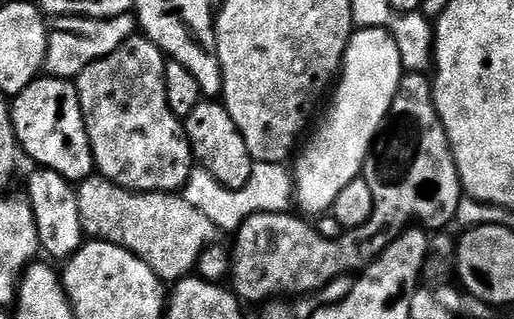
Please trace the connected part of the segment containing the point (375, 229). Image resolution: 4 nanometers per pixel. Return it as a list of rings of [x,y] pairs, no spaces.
[[[405,72],[404,78],[400,80],[394,103],[390,103],[384,127],[372,143],[372,152],[368,154],[362,176],[366,183],[370,183],[370,192],[374,195],[374,211],[370,219],[362,223],[362,227],[347,230],[338,239],[320,237],[315,227],[309,222],[307,225],[306,222],[299,221],[304,220],[299,216],[292,217],[291,212],[258,213],[247,217],[235,231],[236,246],[231,246],[230,249],[231,292],[244,303],[267,303],[281,296],[280,289],[284,293],[300,293],[299,295],[319,293],[334,279],[356,275],[367,269],[384,252],[385,247],[413,223],[428,231],[444,231],[449,228],[451,221],[457,220],[462,200],[460,176],[454,163],[450,139],[432,98],[432,82],[425,74]]]

